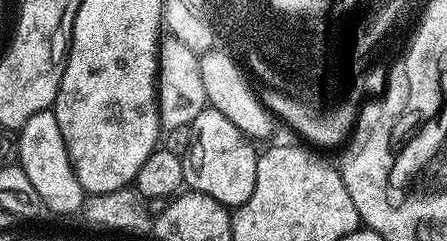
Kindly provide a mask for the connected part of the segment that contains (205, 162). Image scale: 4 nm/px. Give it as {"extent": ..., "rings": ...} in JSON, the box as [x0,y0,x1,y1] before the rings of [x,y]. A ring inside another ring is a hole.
{"extent":[182,106,257,210],"rings":[[[211,106],[204,108],[190,127],[190,146],[182,157],[185,185],[193,192],[210,194],[210,198],[229,210],[239,208],[246,198],[250,198],[250,194],[254,194],[257,145],[242,130],[238,130],[226,114]]]}

